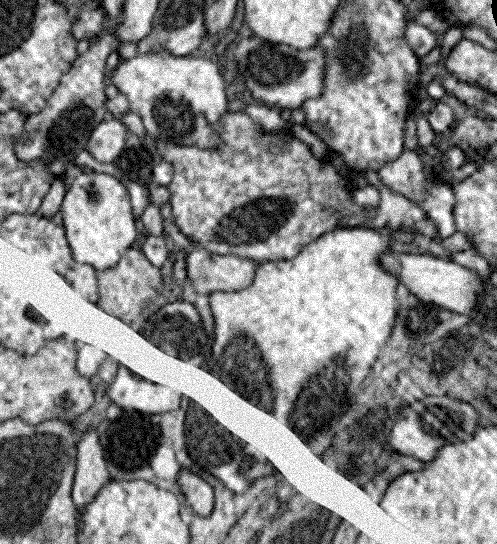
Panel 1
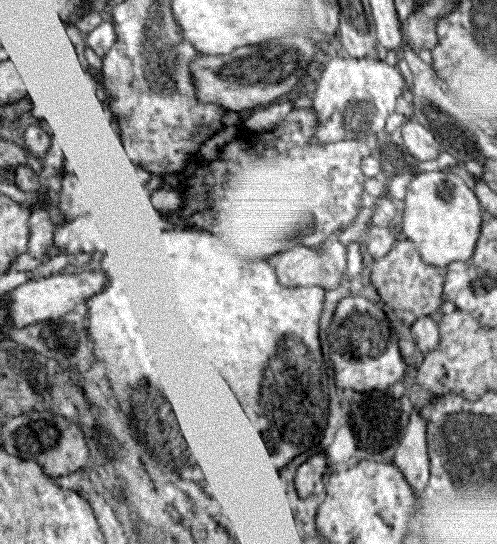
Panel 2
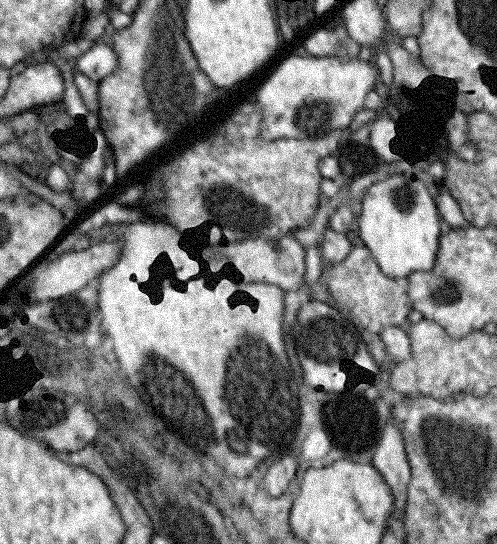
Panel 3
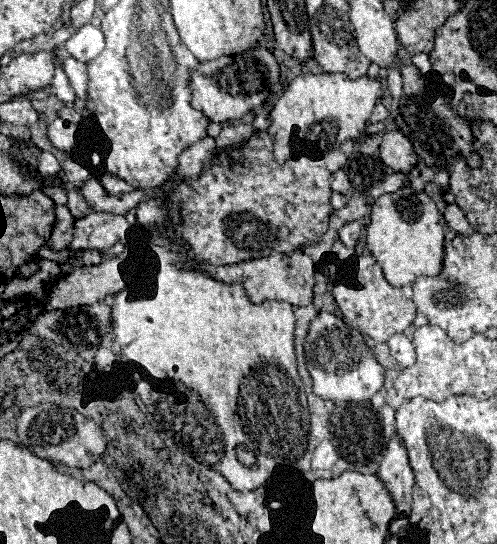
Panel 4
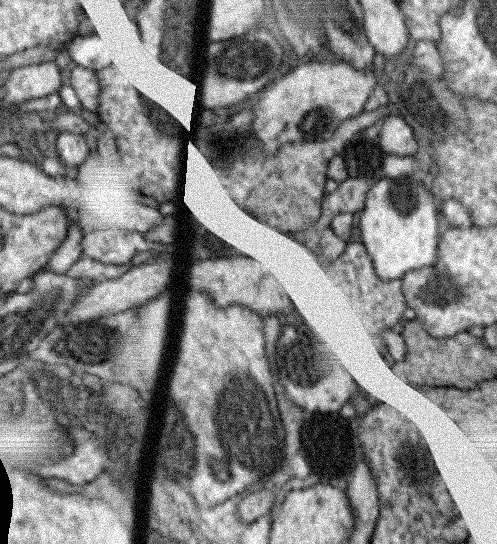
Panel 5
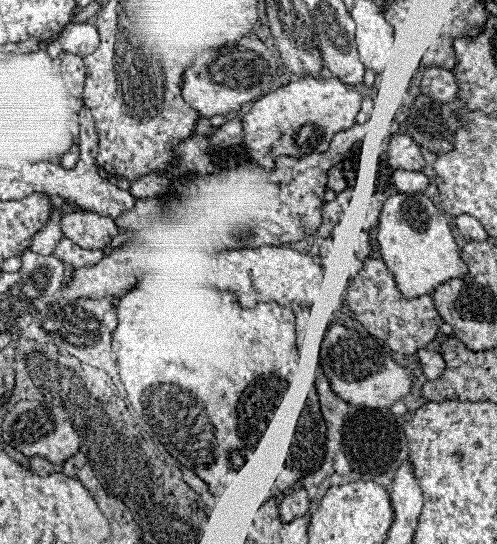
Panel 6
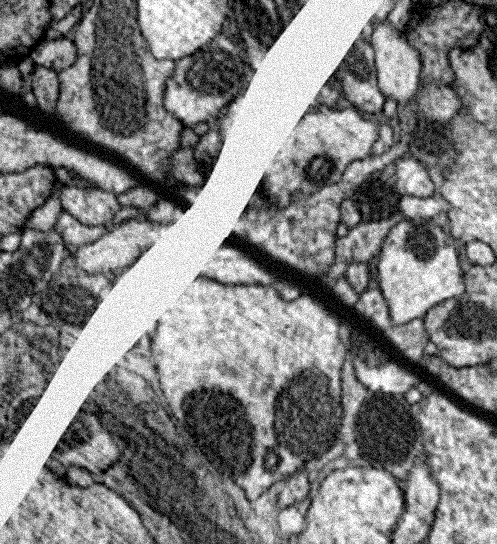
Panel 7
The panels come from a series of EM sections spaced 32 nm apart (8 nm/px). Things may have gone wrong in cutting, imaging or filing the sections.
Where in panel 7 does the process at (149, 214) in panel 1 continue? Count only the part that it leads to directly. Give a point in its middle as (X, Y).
(358, 274)

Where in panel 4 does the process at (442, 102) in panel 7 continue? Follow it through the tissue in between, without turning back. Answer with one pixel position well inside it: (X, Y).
(420, 60)

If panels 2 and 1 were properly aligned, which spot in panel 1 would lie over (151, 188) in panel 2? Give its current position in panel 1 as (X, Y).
(378, 186)

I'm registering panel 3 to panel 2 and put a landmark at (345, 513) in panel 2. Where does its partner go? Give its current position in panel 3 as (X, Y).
(323, 510)

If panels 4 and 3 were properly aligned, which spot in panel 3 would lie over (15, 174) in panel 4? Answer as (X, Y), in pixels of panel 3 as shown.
(22, 184)

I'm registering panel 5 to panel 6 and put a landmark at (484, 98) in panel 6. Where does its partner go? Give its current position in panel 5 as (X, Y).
(474, 77)

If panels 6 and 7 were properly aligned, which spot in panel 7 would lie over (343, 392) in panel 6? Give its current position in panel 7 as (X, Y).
(363, 378)

